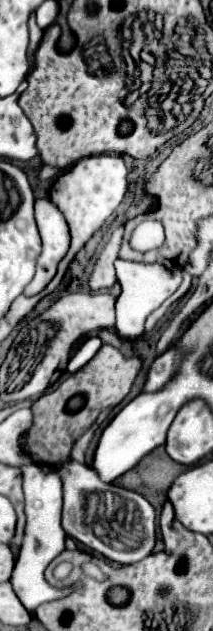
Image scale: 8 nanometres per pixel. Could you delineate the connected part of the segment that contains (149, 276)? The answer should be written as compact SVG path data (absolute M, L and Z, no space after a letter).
M115 261L117 281L121 285L121 295L115 301L115 333L121 339L135 341L145 331L145 319L151 311L155 311L169 295L175 293L175 289L181 285L181 271L179 269L167 269L159 263L137 263L137 261Z

